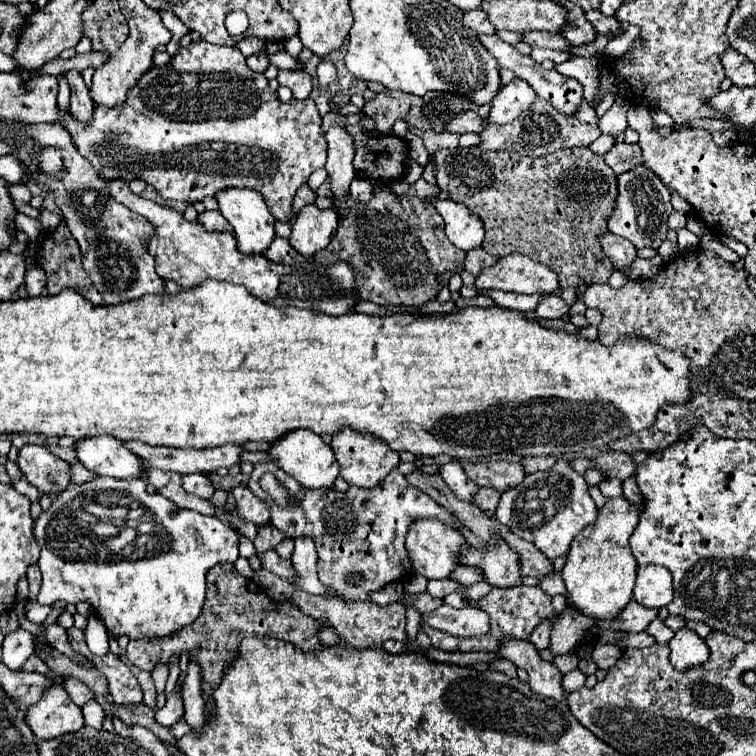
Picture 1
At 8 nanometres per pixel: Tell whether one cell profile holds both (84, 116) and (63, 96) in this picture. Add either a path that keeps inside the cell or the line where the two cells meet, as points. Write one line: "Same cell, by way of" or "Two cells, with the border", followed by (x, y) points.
Two cells, with the border (64, 73), (64, 78), (66, 78), (66, 82), (68, 82), (68, 86), (70, 86), (71, 92), (70, 111)

